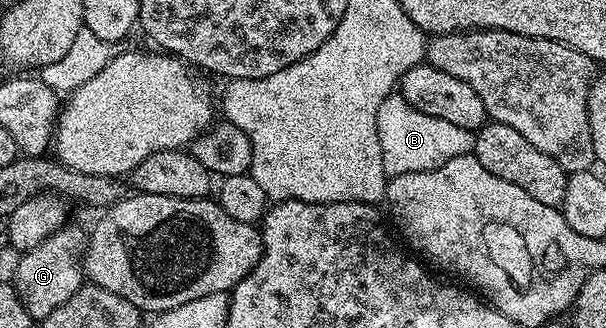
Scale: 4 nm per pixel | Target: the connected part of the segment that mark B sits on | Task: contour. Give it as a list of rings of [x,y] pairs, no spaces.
[[[391,93],[380,105],[378,132],[384,169],[390,177],[431,171],[444,165],[444,161],[452,161],[452,157],[471,154],[474,149],[475,132],[460,129],[460,125],[452,125],[449,121],[440,121],[440,117],[424,113],[413,107],[401,93]]]

